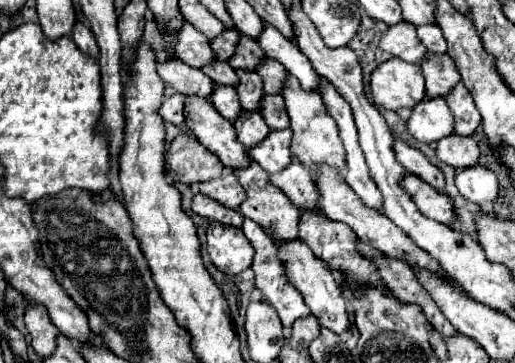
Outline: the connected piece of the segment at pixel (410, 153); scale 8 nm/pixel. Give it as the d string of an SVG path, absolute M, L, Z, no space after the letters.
M394 136L394 154L398 158L398 162L406 168L408 174L420 176L424 182L428 182L430 186L444 190L444 176L442 170L438 166L434 166L420 150L408 146L400 136Z

